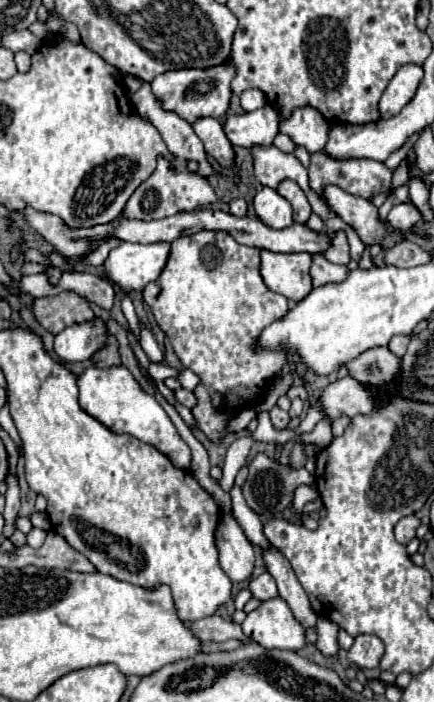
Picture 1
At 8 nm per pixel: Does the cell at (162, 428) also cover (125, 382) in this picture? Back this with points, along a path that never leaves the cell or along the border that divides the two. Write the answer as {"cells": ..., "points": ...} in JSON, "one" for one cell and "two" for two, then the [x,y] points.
{"cells":"one","points":[[162,426]]}

